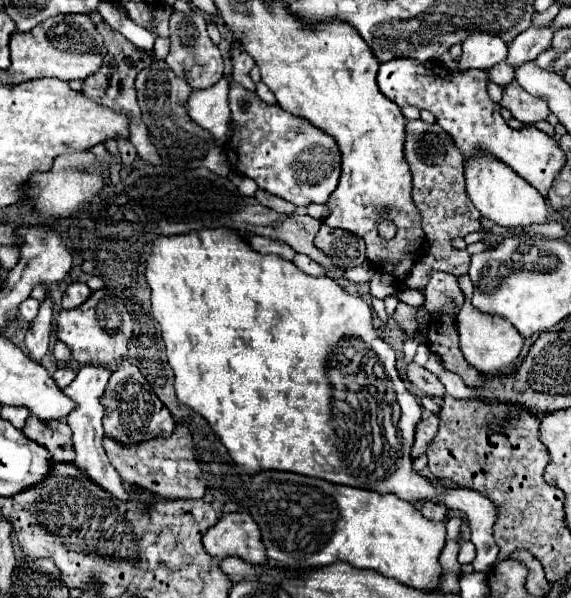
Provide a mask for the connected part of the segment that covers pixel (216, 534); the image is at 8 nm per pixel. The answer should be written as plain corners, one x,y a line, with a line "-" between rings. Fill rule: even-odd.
248,512
222,516
218,524
204,534
202,542
204,550
218,560
236,556
252,566
268,564
266,548
260,540
260,530

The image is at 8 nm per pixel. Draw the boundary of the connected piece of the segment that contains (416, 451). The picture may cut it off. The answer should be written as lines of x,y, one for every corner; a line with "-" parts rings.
424,414
420,424
416,426
416,440
414,440
414,446
412,446
412,460
426,454
428,444
436,436
436,432
438,432
438,418
432,416
432,414

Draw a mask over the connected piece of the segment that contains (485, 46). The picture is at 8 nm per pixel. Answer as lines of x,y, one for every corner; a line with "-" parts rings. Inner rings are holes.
474,32
462,40
460,62
453,61
449,52
443,54
438,61
452,72
470,70
470,68
488,70
490,66
502,62
506,52
508,52
508,46
502,38
486,34
486,32

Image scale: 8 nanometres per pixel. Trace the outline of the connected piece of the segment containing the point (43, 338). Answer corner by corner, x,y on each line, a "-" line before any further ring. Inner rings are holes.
46,296
44,302
40,302
38,316
32,320
32,324
26,332
26,348
30,350
30,356
36,362
40,362
48,350
48,340
50,340
52,320
54,320
52,312
54,312
54,302
50,296

